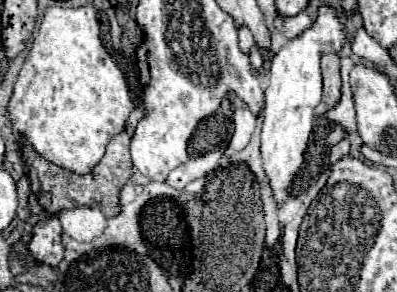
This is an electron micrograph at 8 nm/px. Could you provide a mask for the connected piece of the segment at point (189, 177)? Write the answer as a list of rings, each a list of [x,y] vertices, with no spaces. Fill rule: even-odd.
[[[225,142],[222,146],[217,147],[214,152],[204,154],[202,158],[190,158],[186,164],[178,166],[176,170],[172,170],[166,182],[168,182],[170,186],[182,190],[182,188],[184,188],[186,184],[190,184],[192,180],[196,180],[196,178],[208,174],[212,168],[217,167],[218,164],[222,162],[224,152],[228,148],[228,145],[229,142]]]

